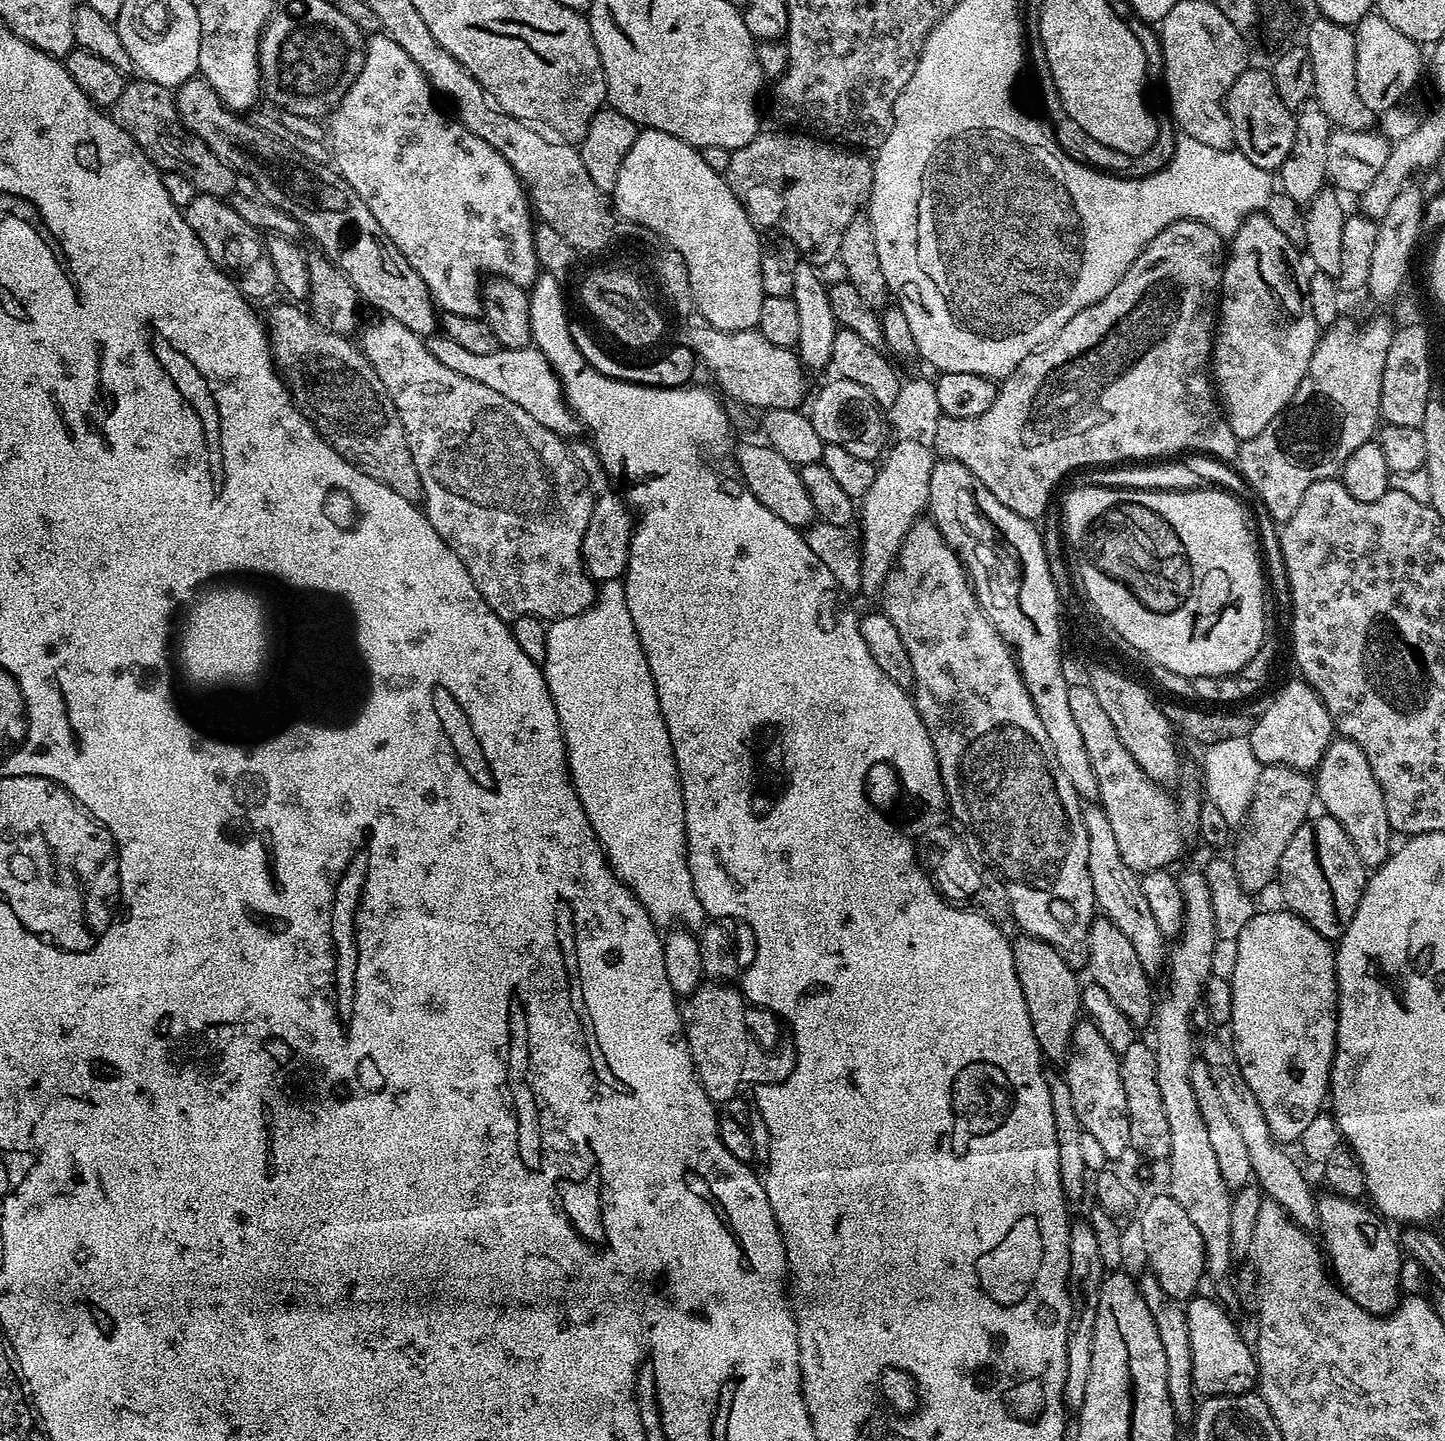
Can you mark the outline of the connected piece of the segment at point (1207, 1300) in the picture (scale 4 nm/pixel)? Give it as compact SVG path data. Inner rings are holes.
M1197 1294L1187 1301L1184 1313L1190 1326L1190 1360L1194 1362L1194 1384L1201 1397L1242 1396L1257 1387L1256 1358L1219 1299Z

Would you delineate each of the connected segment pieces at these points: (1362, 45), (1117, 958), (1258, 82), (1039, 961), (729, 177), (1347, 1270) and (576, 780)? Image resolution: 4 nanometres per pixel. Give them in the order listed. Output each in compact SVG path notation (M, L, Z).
M1378 14L1363 16L1354 26L1354 35L1358 98L1362 98L1374 113L1388 112L1415 86L1420 76L1421 45L1406 38L1406 34L1401 34Z
M1096 918L1090 926L1090 938L1088 939L1087 971L1092 971L1091 983L1102 986L1106 994L1110 994L1110 1002L1126 1014L1131 1024L1143 1026L1151 1021L1154 1016L1154 996L1152 1000L1153 981L1142 970L1142 962L1138 962L1138 954L1134 951L1134 945L1126 939L1126 934L1114 926L1114 922L1107 918Z
M1250 66L1230 86L1226 101L1230 126L1234 130L1235 147L1254 166L1275 173L1286 162L1290 154L1290 146L1294 146L1294 130L1296 118L1293 109L1278 98L1278 90L1274 86L1274 78L1267 67Z
M1018 938L1012 940L1012 953L1014 954L1014 970L1018 974L1018 982L1022 986L1022 998L1026 998L1026 1014L1030 1014L1030 1027L1034 1029L1034 1038L1040 1047L1041 1057L1045 1061L1063 1061L1072 1047L1072 1032L1082 1016L1082 1005L1080 994L1082 991L1082 980L1079 980L1077 969L1071 968L1050 946L1041 940L1031 938Z
M760 132L754 137L750 143L746 146L733 149L731 151L732 156L730 158L730 165L727 166L727 170L724 173L727 185L730 186L731 192L741 200L741 204L747 208L749 215L752 217L754 224L759 227L766 227L766 230L778 230L780 229L781 235L790 238L795 243L797 249L799 249L801 255L813 265L821 266L820 264L826 264L830 261L832 263L840 253L842 234L845 233L846 226L850 224L856 215L859 215L863 205L867 203L868 196L872 190L873 184L873 161L864 156L861 151L853 149L851 147L841 145L833 141L824 141L820 138L815 138L806 132L798 132L792 134L786 134L784 132Z
M1327 1195L1317 1199L1316 1213L1320 1219L1318 1232L1324 1235L1322 1248L1334 1279L1351 1300L1362 1306L1362 1310L1375 1316L1386 1316L1402 1299L1399 1280L1402 1249L1397 1237L1371 1207L1363 1208L1360 1200Z
M623 579L606 580L599 585L596 600L582 614L567 616L561 620L551 621L547 625L546 658L542 665L546 686L550 690L550 698L558 710L558 722L564 735L564 749L568 755L568 774L572 777L572 785L576 796L582 802L582 810L586 810L586 818L590 818L590 826L604 848L604 856L612 873L636 895L638 902L648 912L657 929L668 930L677 924L689 930L696 930L705 923L704 907L698 902L698 894L694 894L694 882L688 865L688 843L686 842L686 822L684 821L684 799L680 775L676 769L674 750L670 742L670 734L666 722L662 718L662 710L658 702L658 690L654 686L654 678L650 674L650 666L646 662L646 654L642 650L642 642L636 633L634 622L630 618L630 610L626 606L626 590Z

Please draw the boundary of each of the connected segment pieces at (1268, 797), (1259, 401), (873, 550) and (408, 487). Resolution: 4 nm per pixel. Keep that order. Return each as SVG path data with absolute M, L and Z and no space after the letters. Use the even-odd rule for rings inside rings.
M1265 765L1259 774L1258 784L1254 790L1254 798L1251 800L1251 806L1248 808L1248 814L1245 817L1245 824L1240 834L1235 839L1230 859L1238 874L1239 882L1243 888L1253 894L1259 893L1258 890L1266 889L1277 879L1282 853L1289 845L1290 839L1298 830L1298 826L1304 824L1309 819L1311 804L1315 799L1315 781L1311 775L1305 771L1288 768L1284 765Z
M1253 214L1246 217L1242 226L1236 231L1235 236L1231 237L1230 244L1232 249L1227 249L1226 259L1222 264L1222 275L1220 278L1220 295L1218 297L1218 331L1214 336L1214 347L1212 359L1210 361L1210 372L1214 377L1214 388L1218 393L1219 403L1222 405L1224 417L1228 420L1230 430L1234 430L1237 441L1249 440L1254 438L1254 434L1262 434L1270 422L1280 412L1283 412L1294 398L1306 370L1310 366L1310 358L1316 349L1318 339L1318 325L1314 322L1314 314L1310 314L1310 302L1308 301L1308 282L1305 273L1300 273L1301 249L1296 248L1274 227L1274 222L1270 222L1267 214Z
M900 438L895 442L887 449L881 464L877 467L870 490L860 500L860 592L864 594L879 593L884 579L896 563L896 556L910 526L916 523L928 505L930 474L933 473L936 461L931 447L925 441L916 439Z
M283 303L269 310L266 328L272 359L284 383L288 385L296 407L316 427L316 433L332 445L334 451L342 454L342 458L349 460L358 470L370 474L370 478L382 482L382 486L390 486L390 490L406 498L406 502L419 505L424 499L422 478L418 478L418 466L414 466L414 454L410 454L410 442L406 442L402 418L398 418L398 410L390 394L386 394L382 378L378 378L372 369L372 363L357 345L355 348L351 344L348 336L339 336L336 332L327 332L321 328L299 303Z

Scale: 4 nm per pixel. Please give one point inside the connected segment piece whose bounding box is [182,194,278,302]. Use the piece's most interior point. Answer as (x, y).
(234, 245)

